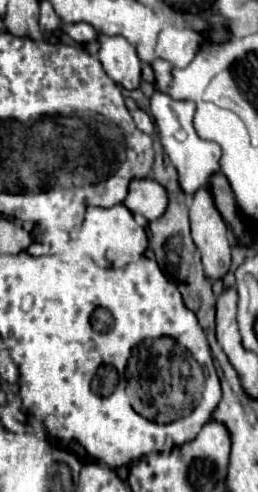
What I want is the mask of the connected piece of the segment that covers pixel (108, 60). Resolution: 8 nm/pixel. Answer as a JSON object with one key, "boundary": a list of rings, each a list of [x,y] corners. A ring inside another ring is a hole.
{"boundary":[[[123,37],[101,39],[101,61],[105,71],[115,77],[123,89],[137,89],[141,81],[141,61],[135,47]]]}

